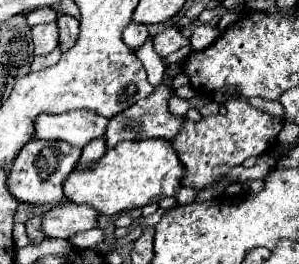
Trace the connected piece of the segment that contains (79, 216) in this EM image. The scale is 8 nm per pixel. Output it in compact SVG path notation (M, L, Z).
M63 201L45 213L43 231L47 237L69 239L75 233L97 227L97 219L99 219L99 213L95 209Z

